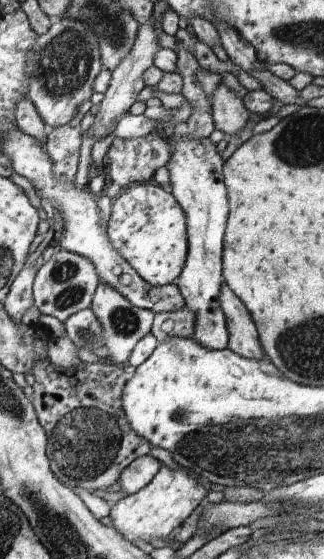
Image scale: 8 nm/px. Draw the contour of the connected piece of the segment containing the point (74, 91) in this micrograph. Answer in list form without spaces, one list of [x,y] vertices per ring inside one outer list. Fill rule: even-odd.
[[[63,16],[60,20],[52,22],[46,34],[37,37],[27,54],[26,71],[30,80],[28,98],[37,107],[46,126],[57,128],[68,125],[73,120],[78,114],[78,106],[93,96],[94,80],[102,67],[98,36],[85,21]]]

